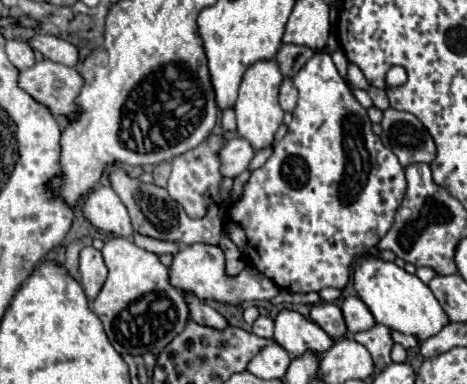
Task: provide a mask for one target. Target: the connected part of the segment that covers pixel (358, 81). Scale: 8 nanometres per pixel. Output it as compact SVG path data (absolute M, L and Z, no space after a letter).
M348 64L348 82L352 84L352 88L360 88L360 90L370 88L368 80L364 78L362 70L360 70L356 64Z

